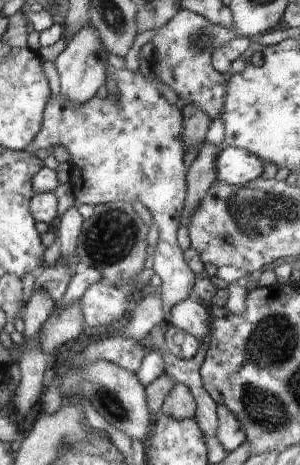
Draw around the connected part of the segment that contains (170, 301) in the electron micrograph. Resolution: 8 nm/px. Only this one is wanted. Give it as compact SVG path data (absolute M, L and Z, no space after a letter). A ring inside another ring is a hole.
M106 66L106 76L114 80L118 86L116 94L110 94L107 98L94 96L80 108L68 104L64 98L52 95L43 112L41 130L27 151L36 154L37 149L46 146L61 145L70 154L70 188L74 196L74 207L79 204L102 205L113 201L120 201L133 205L134 202L142 202L150 214L153 223L159 229L156 246L151 248L149 265L153 272L162 280L162 286L158 288L162 310L168 312L182 300L191 297L192 288L196 282L194 274L190 271L183 258L183 251L178 245L177 232L180 228L180 216L184 210L184 202L187 194L187 174L184 166L185 148L180 140L184 124L182 124L182 112L176 105L168 103L167 98L160 94L160 83L156 80L144 78L139 71L129 72L126 69Z

